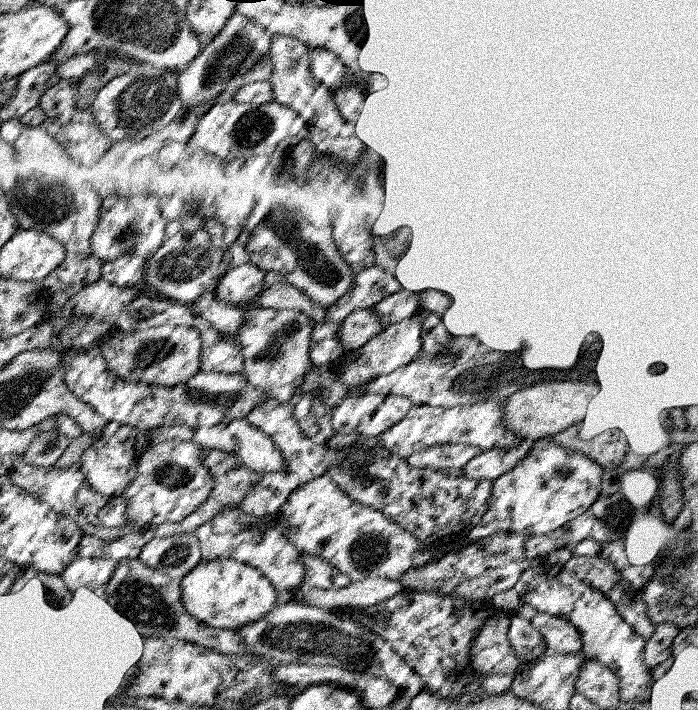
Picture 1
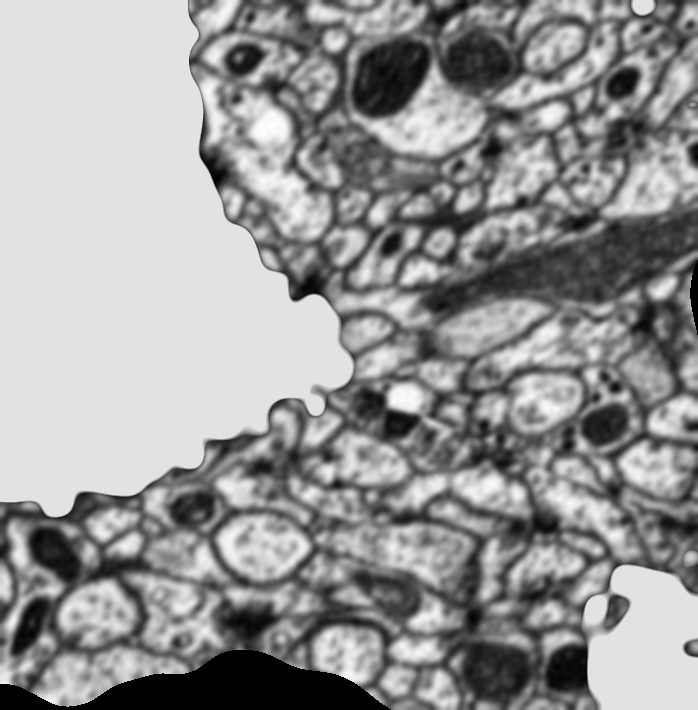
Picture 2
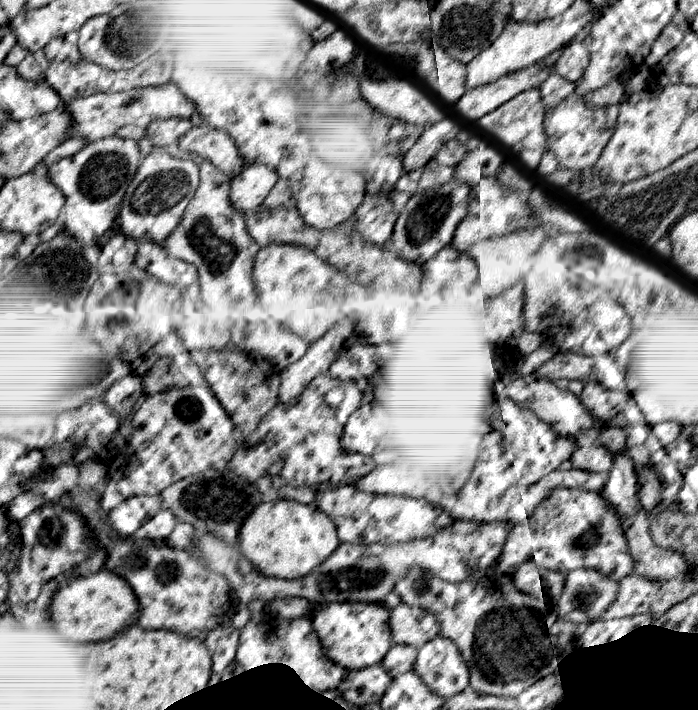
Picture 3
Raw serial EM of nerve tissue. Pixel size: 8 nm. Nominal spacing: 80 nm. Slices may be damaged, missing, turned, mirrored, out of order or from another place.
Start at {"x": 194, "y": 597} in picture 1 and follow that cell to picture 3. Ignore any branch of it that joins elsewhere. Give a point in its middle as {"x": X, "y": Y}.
{"x": 281, "y": 539}

